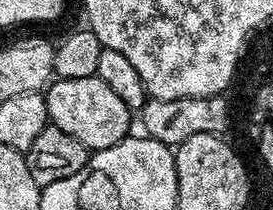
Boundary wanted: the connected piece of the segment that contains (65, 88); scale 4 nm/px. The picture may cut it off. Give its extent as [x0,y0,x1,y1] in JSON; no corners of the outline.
[43,75,131,152]

